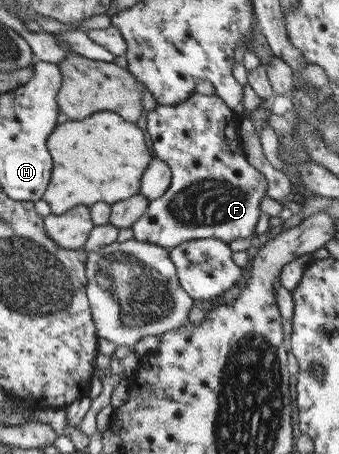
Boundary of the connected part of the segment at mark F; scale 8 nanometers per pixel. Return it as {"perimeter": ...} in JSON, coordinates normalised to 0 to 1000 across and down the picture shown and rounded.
{"perimeter":[[[566,207],[519,231],[460,231],[431,251],[431,291],[448,335],[501,372],[496,419],[434,452],[428,469],[381,500],[392,526],[457,537],[499,551],[534,533],[587,524],[634,524],[661,533],[737,522],[767,476],[767,438],[785,432],[779,385],[737,366],[699,295],[699,247],[664,233],[643,211]]]}

